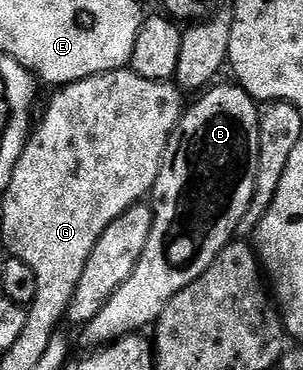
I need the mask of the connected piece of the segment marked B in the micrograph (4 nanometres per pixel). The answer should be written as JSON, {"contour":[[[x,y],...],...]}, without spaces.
{"contour":[[[228,81],[222,87],[213,85],[200,96],[193,108],[182,114],[177,128],[169,137],[169,144],[163,153],[159,177],[151,192],[153,228],[147,237],[147,249],[135,265],[135,273],[115,289],[111,301],[95,313],[95,317],[83,328],[89,345],[104,345],[124,335],[144,332],[152,328],[175,297],[191,281],[203,277],[207,269],[219,257],[219,253],[238,234],[243,217],[251,205],[255,189],[255,177],[259,169],[259,113],[258,104],[236,82]]]}

